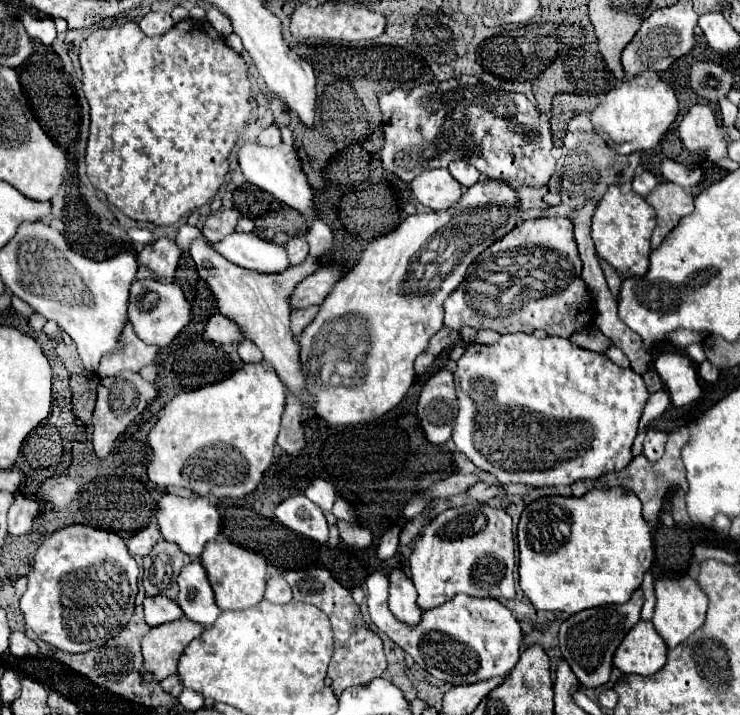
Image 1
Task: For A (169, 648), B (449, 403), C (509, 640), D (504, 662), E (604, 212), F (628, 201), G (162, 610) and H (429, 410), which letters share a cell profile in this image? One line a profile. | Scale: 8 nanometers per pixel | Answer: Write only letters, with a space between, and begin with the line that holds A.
A
B H
C D
E F
G

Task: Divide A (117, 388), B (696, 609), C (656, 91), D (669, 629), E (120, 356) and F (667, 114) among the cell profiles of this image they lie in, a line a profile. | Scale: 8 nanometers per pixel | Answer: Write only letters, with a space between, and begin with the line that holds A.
A
B D
C F
E

